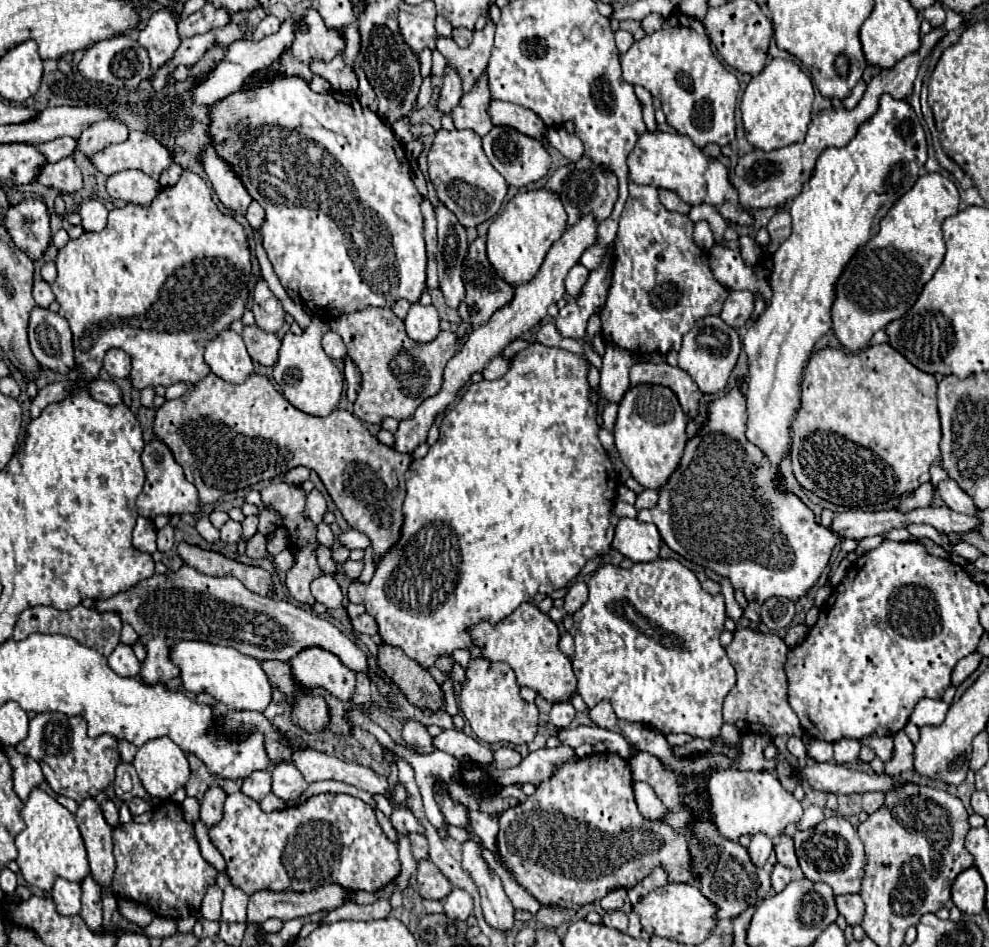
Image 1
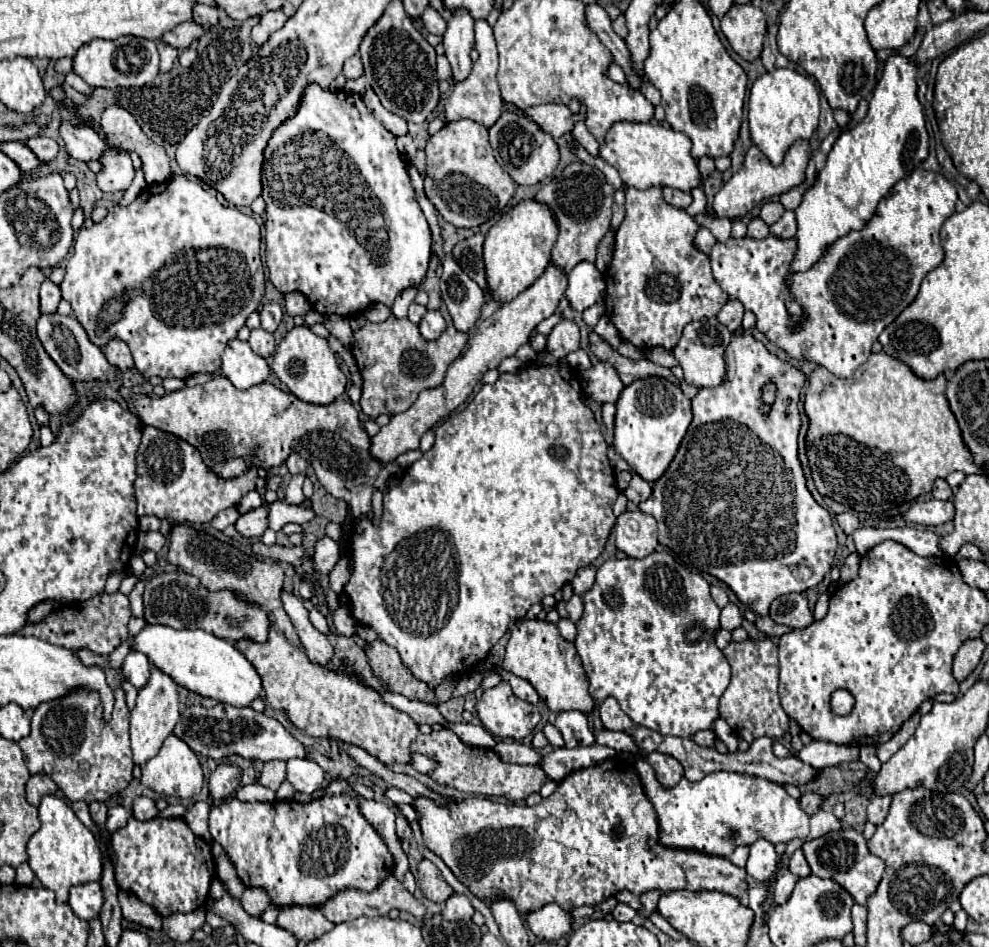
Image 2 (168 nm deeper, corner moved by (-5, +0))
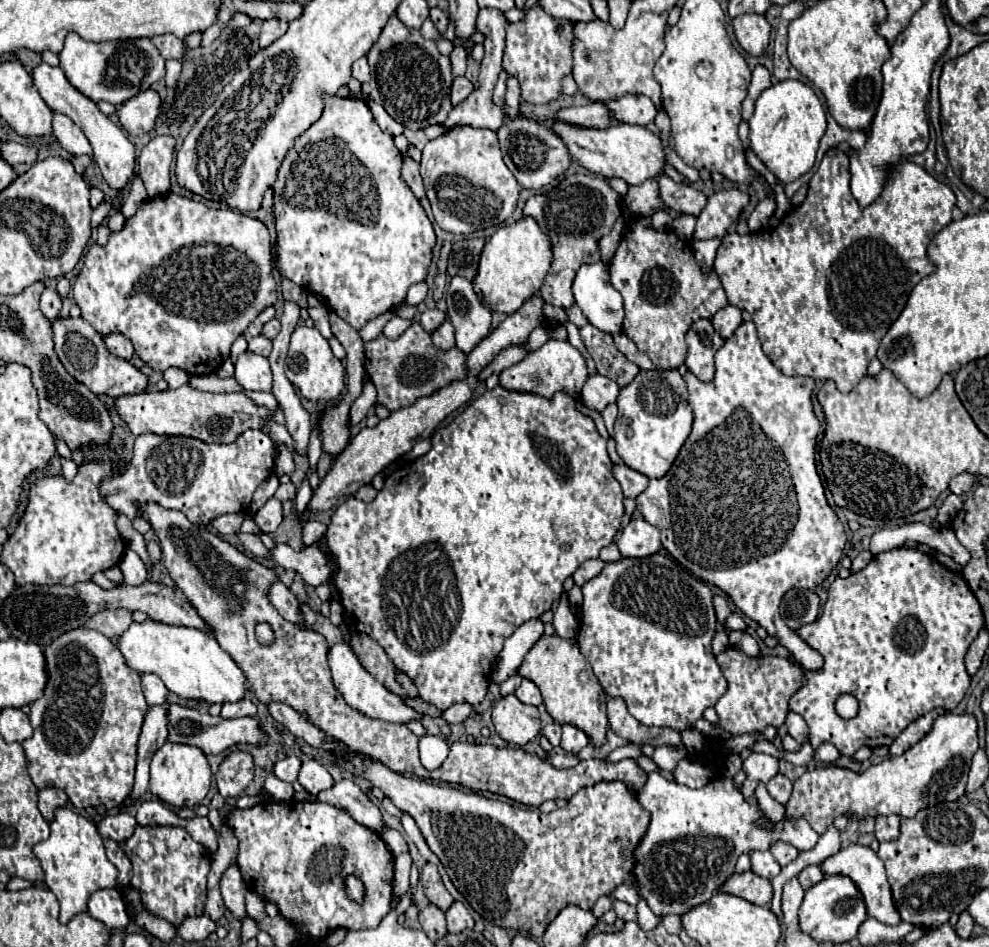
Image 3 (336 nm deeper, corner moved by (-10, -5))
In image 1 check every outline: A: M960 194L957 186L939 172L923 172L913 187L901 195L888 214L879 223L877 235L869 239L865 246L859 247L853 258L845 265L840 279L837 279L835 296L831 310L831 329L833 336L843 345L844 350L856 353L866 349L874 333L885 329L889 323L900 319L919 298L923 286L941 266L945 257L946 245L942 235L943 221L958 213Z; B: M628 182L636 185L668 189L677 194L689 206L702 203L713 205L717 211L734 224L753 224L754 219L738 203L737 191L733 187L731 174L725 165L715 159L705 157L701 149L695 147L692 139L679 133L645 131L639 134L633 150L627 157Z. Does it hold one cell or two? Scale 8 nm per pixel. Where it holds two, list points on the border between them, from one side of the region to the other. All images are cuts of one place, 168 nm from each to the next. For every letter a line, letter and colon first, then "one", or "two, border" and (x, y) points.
A: one
B: one

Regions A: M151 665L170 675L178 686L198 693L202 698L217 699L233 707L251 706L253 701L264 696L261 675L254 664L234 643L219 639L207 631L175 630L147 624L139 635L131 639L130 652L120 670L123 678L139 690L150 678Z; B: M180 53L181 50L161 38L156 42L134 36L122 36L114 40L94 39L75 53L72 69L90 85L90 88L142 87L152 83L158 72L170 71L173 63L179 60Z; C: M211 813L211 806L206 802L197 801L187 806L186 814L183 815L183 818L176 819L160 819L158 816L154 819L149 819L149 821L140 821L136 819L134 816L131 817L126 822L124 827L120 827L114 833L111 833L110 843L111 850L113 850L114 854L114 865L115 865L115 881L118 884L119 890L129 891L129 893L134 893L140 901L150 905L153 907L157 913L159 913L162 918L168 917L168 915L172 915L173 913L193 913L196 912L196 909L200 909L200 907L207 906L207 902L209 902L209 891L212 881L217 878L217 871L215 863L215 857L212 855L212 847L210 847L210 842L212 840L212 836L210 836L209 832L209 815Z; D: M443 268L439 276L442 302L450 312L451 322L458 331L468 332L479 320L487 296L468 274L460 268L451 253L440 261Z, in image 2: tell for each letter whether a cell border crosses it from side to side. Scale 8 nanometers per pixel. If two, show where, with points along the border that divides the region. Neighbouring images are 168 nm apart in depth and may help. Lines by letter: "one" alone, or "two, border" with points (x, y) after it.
A: two, border (130, 648), (142, 652), (151, 664)
B: two, border (155, 42), (158, 57), (159, 71)
C: two, border (183, 818), (184, 822), (195, 834), (201, 836), (209, 843)
D: one

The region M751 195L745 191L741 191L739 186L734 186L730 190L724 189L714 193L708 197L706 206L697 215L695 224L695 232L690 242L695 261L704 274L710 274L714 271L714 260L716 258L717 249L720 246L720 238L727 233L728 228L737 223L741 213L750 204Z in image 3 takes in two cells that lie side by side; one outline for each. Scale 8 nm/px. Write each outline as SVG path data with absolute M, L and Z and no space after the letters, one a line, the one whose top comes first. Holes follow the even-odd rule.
M739 186L709 196L706 206L697 215L692 241L723 238L728 228L737 223L750 199L750 193L741 191Z
M719 238L690 242L695 261L704 274L710 274L711 271L714 271L714 260L719 246Z

